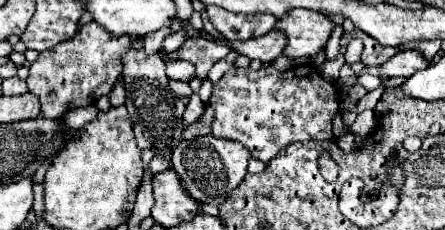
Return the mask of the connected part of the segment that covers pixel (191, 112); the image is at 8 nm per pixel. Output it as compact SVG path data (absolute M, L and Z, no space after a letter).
M192 94L192 96L190 96L190 102L186 104L184 124L186 124L186 126L190 126L192 122L196 122L196 120L204 114L204 108L206 108L206 104L200 100L200 96L198 96L198 94Z

